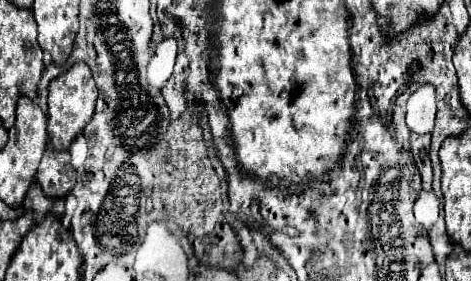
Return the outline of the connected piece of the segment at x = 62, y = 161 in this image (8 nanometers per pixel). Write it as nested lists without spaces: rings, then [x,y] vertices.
[[[53,146],[45,148],[37,170],[37,180],[47,196],[67,196],[75,186],[75,174],[77,172],[71,166],[71,156],[67,150],[55,150]]]

